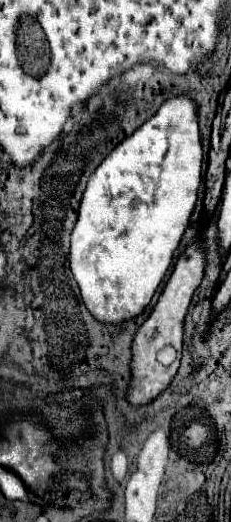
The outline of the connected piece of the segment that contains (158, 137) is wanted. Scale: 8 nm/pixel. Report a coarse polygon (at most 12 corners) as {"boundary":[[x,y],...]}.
{"boundary":[[164,101],[94,171],[70,267],[98,321],[150,303],[202,181]]}

